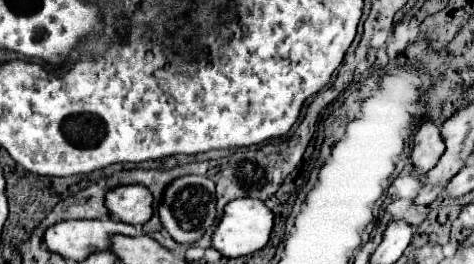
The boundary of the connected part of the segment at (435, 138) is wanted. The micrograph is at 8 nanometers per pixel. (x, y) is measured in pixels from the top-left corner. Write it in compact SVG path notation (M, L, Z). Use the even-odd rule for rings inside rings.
M424 120L420 130L414 136L414 148L410 154L412 166L416 168L416 172L426 174L430 168L436 166L442 152L444 152L444 142L442 142L440 130L428 120Z

